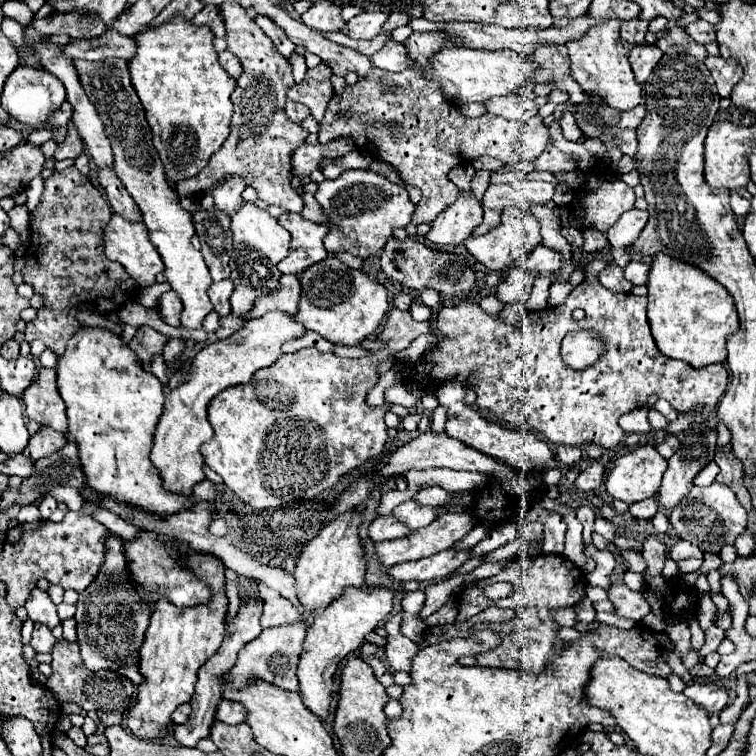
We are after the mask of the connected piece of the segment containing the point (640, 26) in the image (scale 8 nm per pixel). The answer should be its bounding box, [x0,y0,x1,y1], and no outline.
[620,19,648,45]

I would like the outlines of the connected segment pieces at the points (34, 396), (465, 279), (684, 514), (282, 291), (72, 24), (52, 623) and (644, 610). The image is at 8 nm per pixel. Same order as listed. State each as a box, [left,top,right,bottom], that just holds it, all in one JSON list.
[[22,367,68,435],[380,237,476,297],[670,483,748,553],[250,275,302,317],[30,13,106,39],[26,589,60,629],[608,585,650,621]]

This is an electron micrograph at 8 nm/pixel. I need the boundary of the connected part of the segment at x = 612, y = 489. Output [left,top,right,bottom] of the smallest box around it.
[606,447,668,505]

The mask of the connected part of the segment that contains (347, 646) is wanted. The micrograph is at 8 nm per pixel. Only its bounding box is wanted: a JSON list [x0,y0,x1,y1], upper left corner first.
[298,587,394,715]

